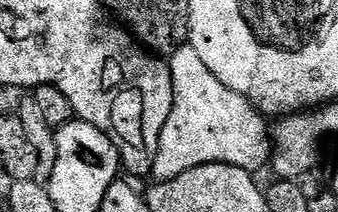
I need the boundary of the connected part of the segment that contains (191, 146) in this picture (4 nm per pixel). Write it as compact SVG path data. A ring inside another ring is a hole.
M186 45L179 48L175 54L168 60L169 72L173 78L173 108L167 117L167 125L163 125L161 136L159 137L159 149L157 156L153 162L153 169L151 172L152 178L157 178L158 184L172 183L175 177L179 177L188 171L196 171L198 169L208 168L215 163L226 163L227 165L235 165L239 169L248 171L250 173L257 173L261 166L268 164L271 159L271 127L267 122L266 116L262 115L252 103L242 97L239 93L235 93L235 89L227 89L227 85L223 85L223 81L219 81L219 77L215 77L215 73L211 73L211 69L207 69L207 65L203 65L203 61L199 57L199 53L195 53L192 45Z

